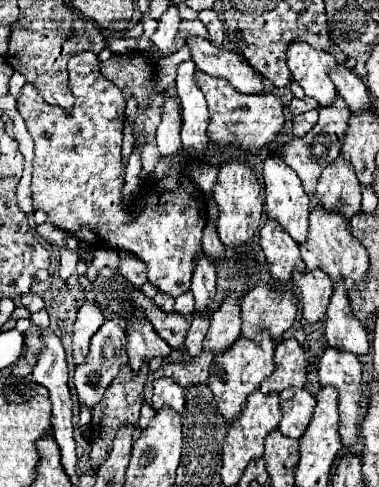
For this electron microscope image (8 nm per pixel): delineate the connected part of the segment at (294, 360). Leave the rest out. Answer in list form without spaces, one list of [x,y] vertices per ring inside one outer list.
[[[295,339],[279,341],[275,347],[275,371],[271,379],[261,383],[263,393],[281,393],[287,387],[303,387],[307,361],[301,345]]]

